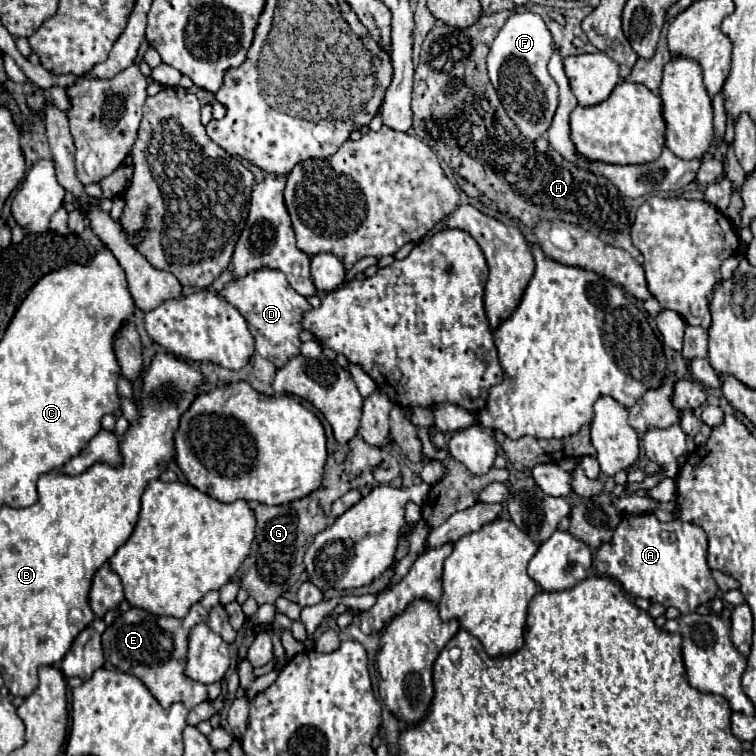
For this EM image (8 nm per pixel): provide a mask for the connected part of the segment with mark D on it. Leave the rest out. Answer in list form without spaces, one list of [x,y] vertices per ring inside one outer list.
[[[261,269],[237,281],[233,281],[229,271],[223,271],[211,287],[221,291],[223,297],[229,303],[233,303],[247,319],[247,325],[255,339],[255,351],[261,357],[269,359],[275,367],[283,367],[291,357],[301,353],[301,339],[299,339],[299,333],[303,331],[301,321],[303,315],[311,309],[311,303],[289,285],[289,281],[281,271]]]

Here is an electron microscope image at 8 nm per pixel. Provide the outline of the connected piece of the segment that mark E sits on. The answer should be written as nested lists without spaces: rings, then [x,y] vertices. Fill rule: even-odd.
[[[209,591],[199,603],[195,603],[183,619],[151,615],[145,609],[131,607],[121,613],[113,625],[109,625],[103,633],[103,653],[107,665],[117,671],[131,673],[143,681],[143,685],[151,691],[151,695],[163,705],[169,707],[173,703],[183,703],[187,709],[207,701],[207,685],[189,679],[185,671],[185,641],[189,637],[189,629],[197,625],[197,621],[207,621],[207,613],[211,607],[219,603],[219,593]]]

